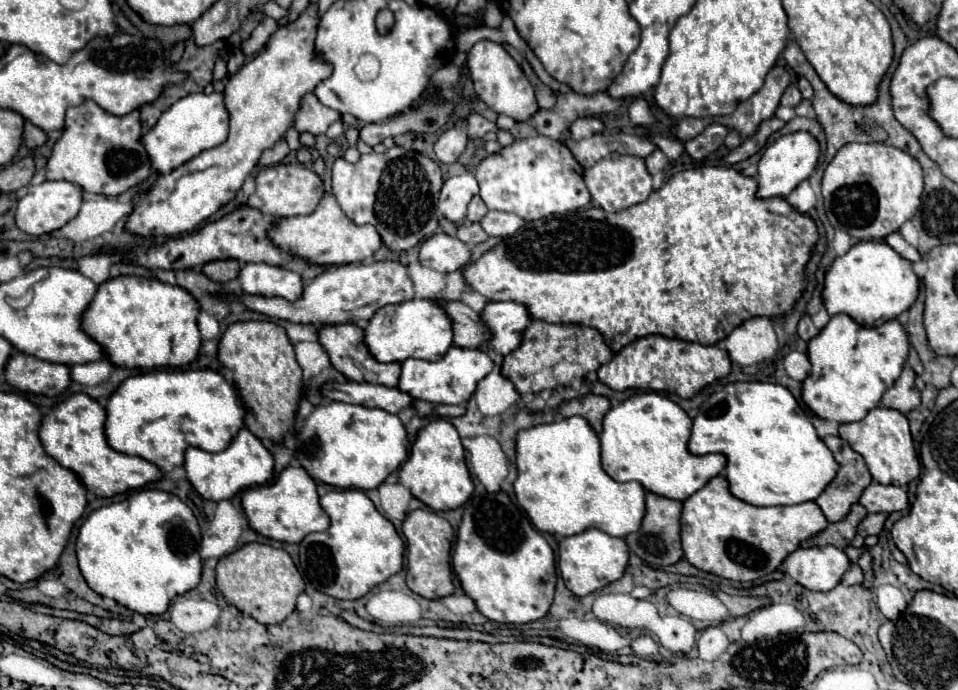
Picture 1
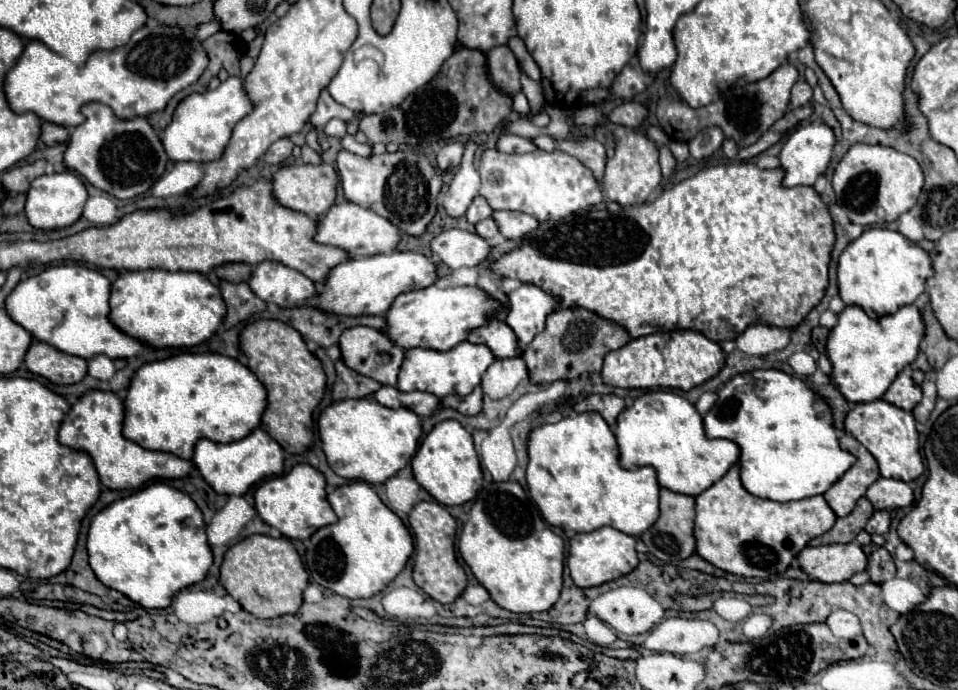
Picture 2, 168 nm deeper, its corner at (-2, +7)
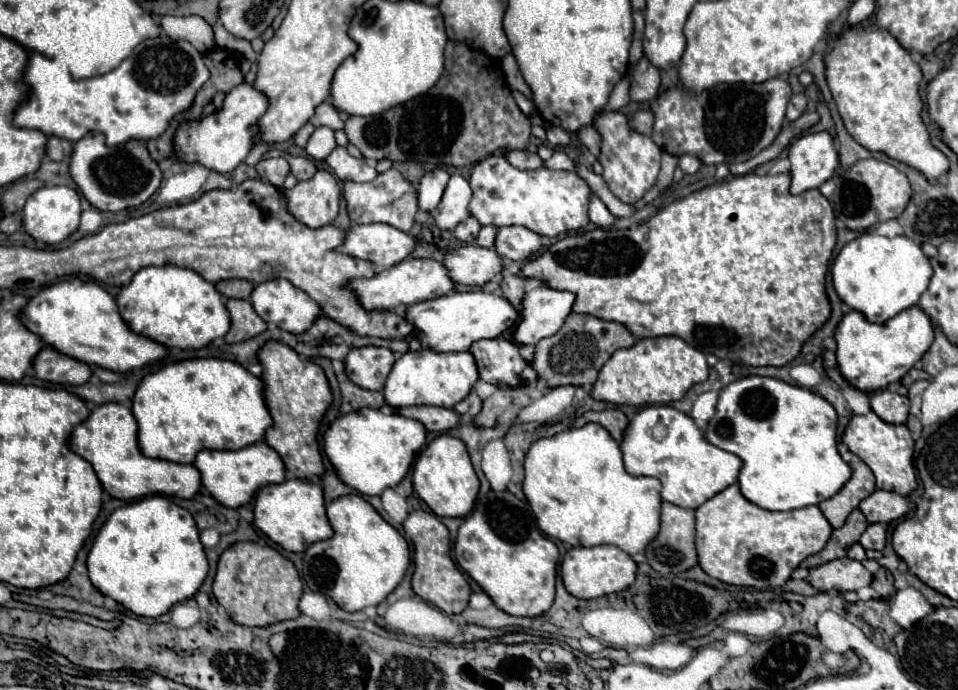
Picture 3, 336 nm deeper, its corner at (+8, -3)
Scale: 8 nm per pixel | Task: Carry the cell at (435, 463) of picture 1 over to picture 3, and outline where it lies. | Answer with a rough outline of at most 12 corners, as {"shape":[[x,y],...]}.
{"shape":[[444,433],[416,459],[414,491],[438,517],[466,517],[480,481]]}

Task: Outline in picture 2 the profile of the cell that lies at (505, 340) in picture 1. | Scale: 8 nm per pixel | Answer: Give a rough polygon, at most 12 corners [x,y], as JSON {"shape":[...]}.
{"shape":[[536,285],[508,295],[504,321],[520,345],[544,329],[558,301]]}

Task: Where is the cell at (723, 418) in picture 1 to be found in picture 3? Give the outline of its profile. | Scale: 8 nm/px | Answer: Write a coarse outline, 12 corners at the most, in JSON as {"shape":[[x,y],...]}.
{"shape":[[758,375],[720,391],[706,439],[768,511],[844,487],[838,415]]}

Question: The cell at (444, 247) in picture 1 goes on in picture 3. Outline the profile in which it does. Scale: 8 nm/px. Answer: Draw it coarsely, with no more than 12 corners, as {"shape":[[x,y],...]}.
{"shape":[[462,245],[444,255],[450,277],[484,285],[502,271],[494,249]]}

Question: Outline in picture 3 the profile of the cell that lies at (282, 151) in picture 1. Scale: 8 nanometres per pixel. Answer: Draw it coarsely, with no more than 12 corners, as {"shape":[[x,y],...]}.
{"shape":[[284,157],[256,165],[262,181],[282,187],[290,165]]}

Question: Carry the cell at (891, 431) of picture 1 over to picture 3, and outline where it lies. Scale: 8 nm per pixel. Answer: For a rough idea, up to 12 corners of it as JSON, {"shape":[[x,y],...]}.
{"shape":[[874,411],[854,415],[842,441],[872,469],[878,489],[918,487],[914,439]]}

